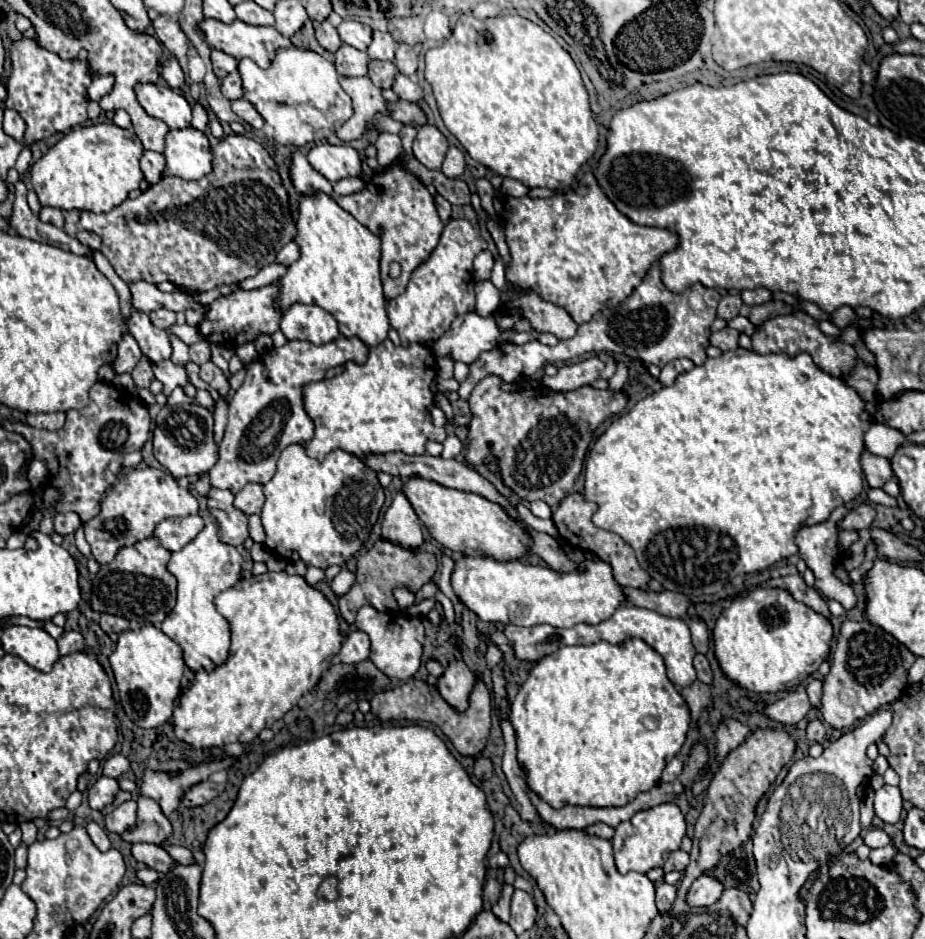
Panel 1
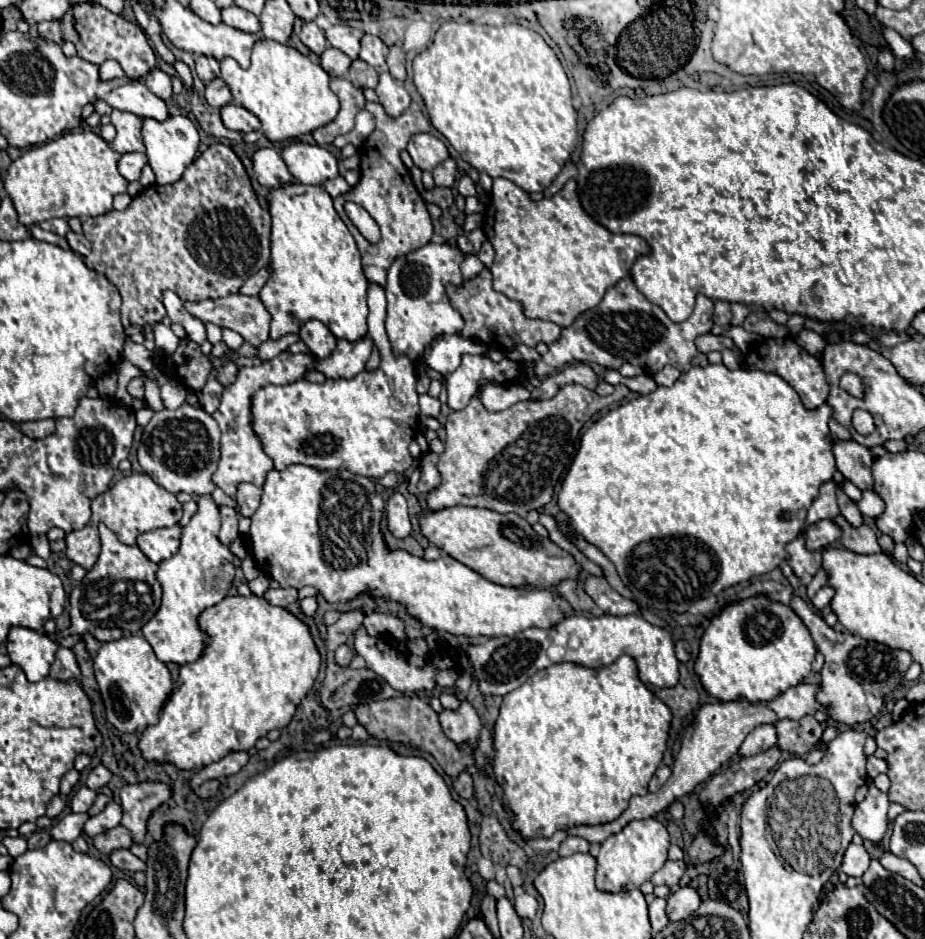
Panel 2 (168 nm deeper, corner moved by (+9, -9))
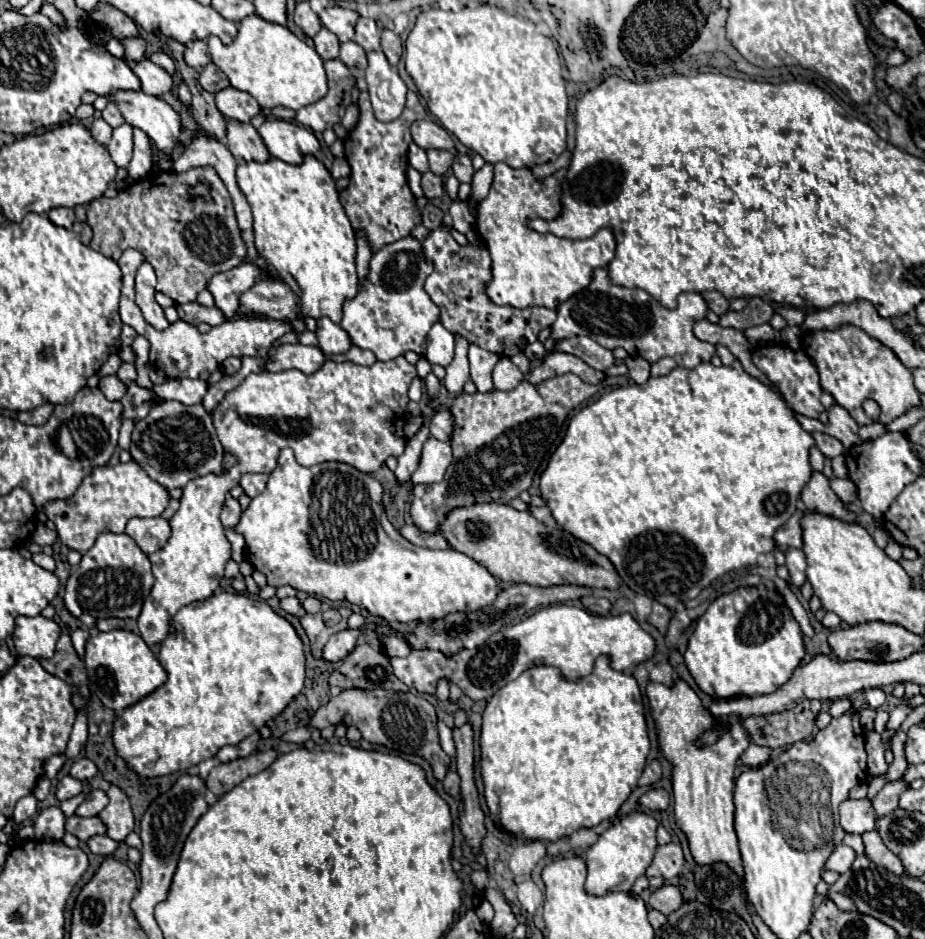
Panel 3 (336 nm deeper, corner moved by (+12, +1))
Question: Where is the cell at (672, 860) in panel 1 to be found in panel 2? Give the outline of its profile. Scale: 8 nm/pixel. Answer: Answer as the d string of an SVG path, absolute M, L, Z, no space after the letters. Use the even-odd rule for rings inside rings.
M667 860L667 862L663 864L663 868L653 874L651 882L653 882L655 886L657 886L657 884L667 884L669 888L675 888L675 886L681 882L685 870L687 870L687 866L685 866L683 860L677 860L677 862Z

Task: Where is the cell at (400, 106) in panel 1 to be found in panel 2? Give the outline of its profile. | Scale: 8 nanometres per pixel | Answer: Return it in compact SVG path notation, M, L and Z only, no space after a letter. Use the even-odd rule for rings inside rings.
M367 102L365 108L375 116L377 128L359 150L359 154L361 154L361 178L359 178L357 186L353 186L347 194L337 196L333 202L335 202L337 214L347 224L349 232L353 234L353 238L355 238L355 242L359 246L359 252L361 252L361 258L363 258L363 272L365 272L367 280L371 284L379 284L381 288L385 288L387 270L393 264L393 260L399 258L399 256L411 254L411 252L423 248L425 244L429 244L433 240L433 224L431 224L431 216L427 212L425 200L421 198L421 194L413 186L409 170L399 160L399 154L407 146L409 138L415 132L429 132L431 130L431 122L423 116L421 108L415 102L411 102L411 106L397 118L389 116L383 110L383 106L375 104L375 102ZM349 200L359 204L359 206L363 206L371 214L371 218L379 224L381 242L369 244L361 236L361 232L353 226L353 222L349 220L349 216L343 210L345 202L349 202Z

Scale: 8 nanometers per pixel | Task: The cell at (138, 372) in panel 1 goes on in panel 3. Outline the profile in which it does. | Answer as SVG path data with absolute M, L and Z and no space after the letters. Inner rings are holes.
M122 362L120 364L120 368L118 368L118 372L116 372L116 376L118 376L118 380L122 382L122 384L132 384L134 380L136 380L136 370L134 370L134 364L130 364L130 362Z

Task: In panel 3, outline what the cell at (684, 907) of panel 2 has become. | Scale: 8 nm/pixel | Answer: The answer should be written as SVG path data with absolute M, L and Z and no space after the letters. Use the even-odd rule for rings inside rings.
M664 884L662 888L658 888L658 890L652 892L648 904L650 904L654 910L662 912L664 916L668 916L668 914L672 914L672 912L676 912L676 910L680 908L680 904L682 904L682 894L680 894L678 886Z

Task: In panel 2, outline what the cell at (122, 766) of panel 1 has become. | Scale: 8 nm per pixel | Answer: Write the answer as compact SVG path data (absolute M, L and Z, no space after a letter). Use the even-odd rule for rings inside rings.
M99 764L99 766L95 766L95 768L89 772L85 784L87 784L91 790L101 790L101 788L107 786L107 782L111 780L111 776L113 776L113 774L111 774L103 764Z

